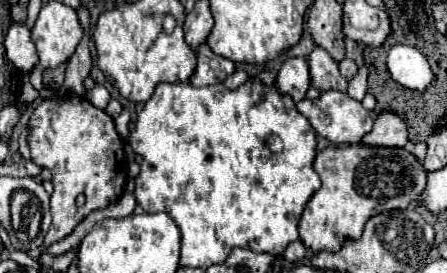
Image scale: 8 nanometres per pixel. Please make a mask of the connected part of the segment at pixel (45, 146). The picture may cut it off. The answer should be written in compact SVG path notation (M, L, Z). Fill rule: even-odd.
M65 93L59 99L45 99L43 103L39 103L31 111L27 131L27 143L33 161L39 167L47 167L53 175L53 223L49 233L45 235L45 247L49 247L67 237L87 213L103 209L123 195L127 181L127 159L123 141L115 131L113 117L103 109L91 105L85 97L73 93ZM79 193L87 197L87 205L83 207L75 205Z

